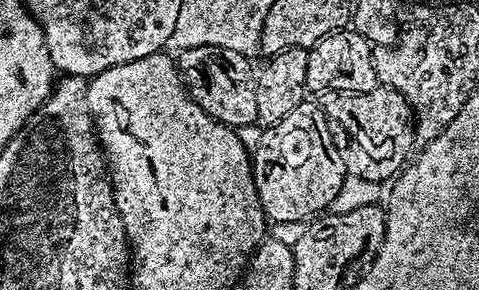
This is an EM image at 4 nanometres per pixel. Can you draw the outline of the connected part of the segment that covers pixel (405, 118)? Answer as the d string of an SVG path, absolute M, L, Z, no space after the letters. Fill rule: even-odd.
M379 85L371 89L371 93L358 95L340 95L337 91L323 91L319 95L319 106L336 126L338 123L357 142L357 147L361 150L345 155L345 170L348 174L384 184L406 166L414 150L413 143L415 144L413 110L395 89Z

